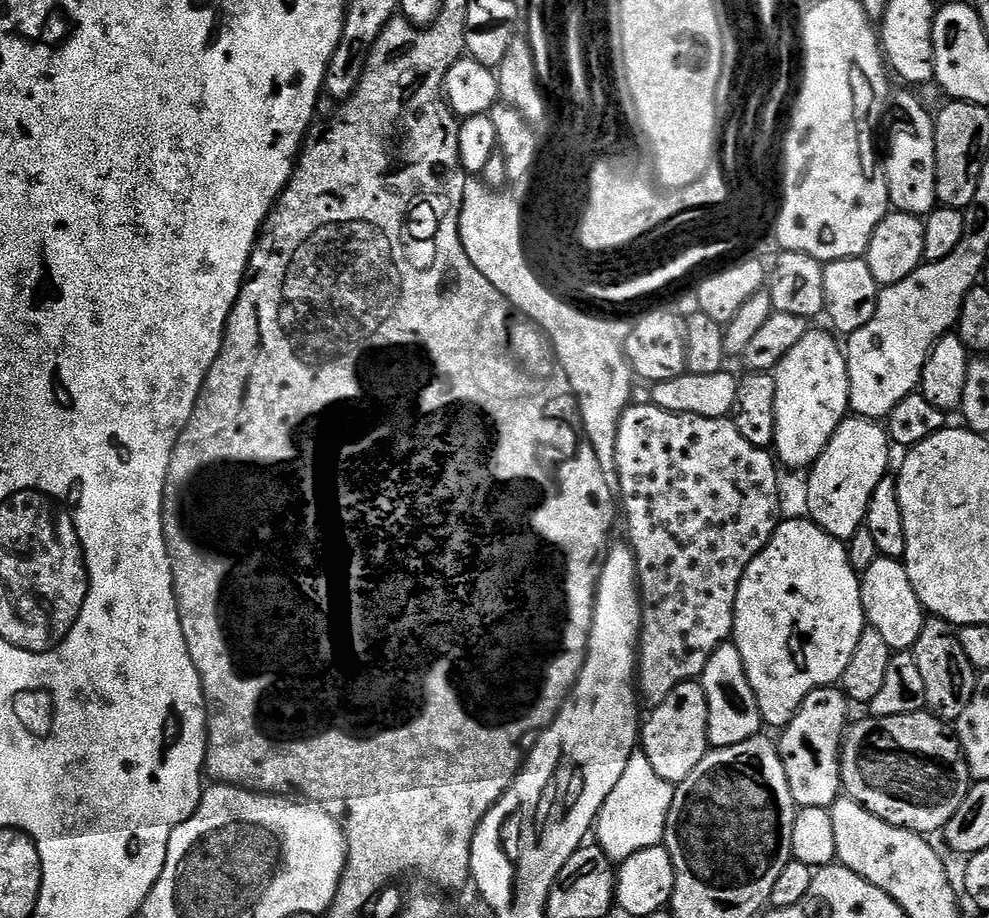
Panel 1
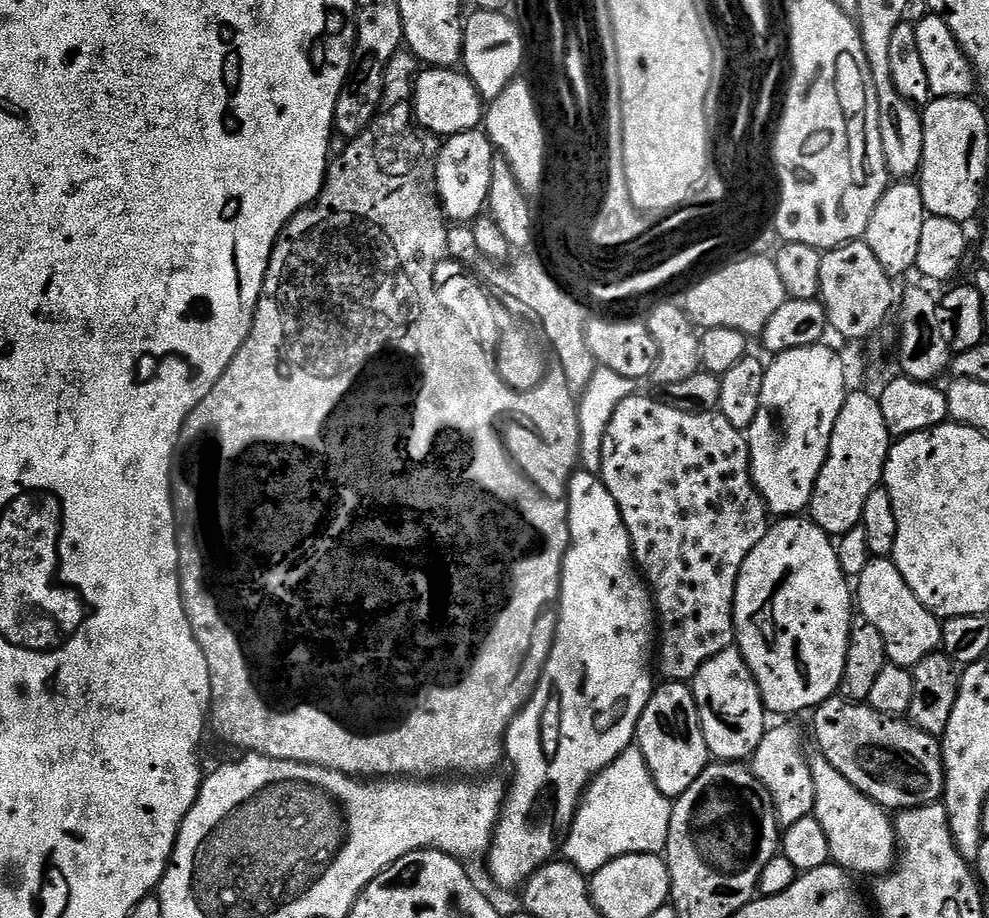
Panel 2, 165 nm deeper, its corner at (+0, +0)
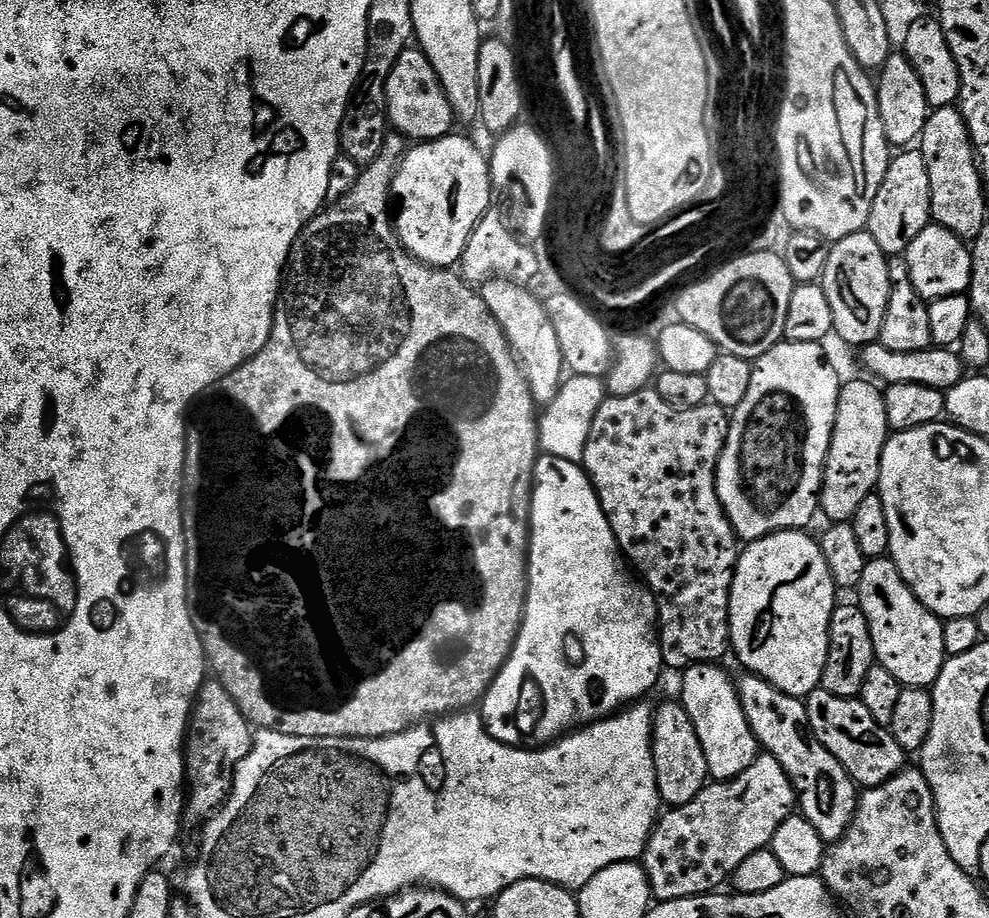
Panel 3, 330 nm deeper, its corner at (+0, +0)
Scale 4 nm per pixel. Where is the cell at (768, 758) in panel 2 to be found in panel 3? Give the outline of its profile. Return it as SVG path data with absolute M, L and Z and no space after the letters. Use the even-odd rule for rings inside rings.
M767 754L757 755L756 760L742 774L732 780L709 782L704 785L690 802L672 806L657 819L648 845L644 847L642 867L648 884L652 887L652 895L657 901L681 900L687 896L706 896L731 881L734 870L742 866L750 854L758 854L758 850L769 847L774 833L786 818L797 811L798 797L796 788L790 782L786 770L782 770L782 762Z

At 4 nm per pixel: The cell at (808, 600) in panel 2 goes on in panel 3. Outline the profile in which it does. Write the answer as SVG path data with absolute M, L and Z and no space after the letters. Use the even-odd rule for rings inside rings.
M804 530L791 532L771 532L769 536L763 536L760 540L753 540L741 551L740 558L736 562L736 573L730 590L730 610L728 611L728 634L730 648L736 656L745 664L747 671L753 676L761 676L766 682L770 682L778 690L782 690L788 696L806 698L815 688L820 687L822 670L826 670L826 654L828 653L828 631L830 630L830 618L838 603L838 589L834 578L830 574L830 566L826 566L826 558L820 549L819 539L815 535L807 536Z

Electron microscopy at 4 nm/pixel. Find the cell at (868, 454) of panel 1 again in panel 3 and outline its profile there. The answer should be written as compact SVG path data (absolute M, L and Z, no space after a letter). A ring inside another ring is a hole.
M871 379L852 380L843 385L836 407L836 421L832 427L832 441L828 457L824 463L824 485L820 488L819 511L824 512L832 522L851 521L854 510L858 510L858 505L870 495L877 491L880 483L880 467L882 466L882 450L886 446L890 435L890 429L886 418L886 402L884 392Z

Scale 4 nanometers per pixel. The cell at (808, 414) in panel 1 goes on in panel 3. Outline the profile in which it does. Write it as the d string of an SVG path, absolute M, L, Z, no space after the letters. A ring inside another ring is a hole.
M794 342L775 344L755 361L750 394L742 398L730 416L726 446L716 471L716 493L724 513L741 541L751 542L771 532L804 530L820 506L820 488L824 485L824 463L832 441L836 407L842 379L824 357L823 343Z

